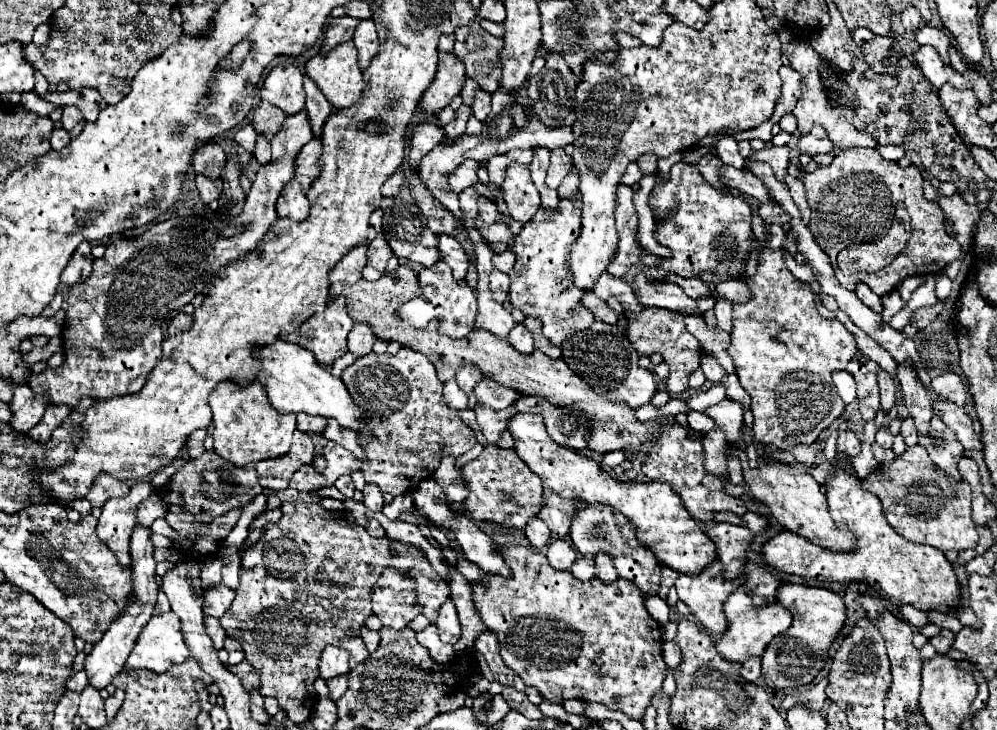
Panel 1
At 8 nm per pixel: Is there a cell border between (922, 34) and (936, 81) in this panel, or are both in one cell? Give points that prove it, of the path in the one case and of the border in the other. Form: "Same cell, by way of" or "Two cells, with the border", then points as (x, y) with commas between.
Two cells, with the border (921, 46), (931, 46), (933, 49), (935, 49), (937, 53), (939, 53), (944, 64), (950, 64)

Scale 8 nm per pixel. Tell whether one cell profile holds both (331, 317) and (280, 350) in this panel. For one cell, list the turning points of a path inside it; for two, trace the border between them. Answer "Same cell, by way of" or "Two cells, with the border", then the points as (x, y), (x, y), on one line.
Two cells, with the border (278, 338), (308, 349), (315, 356), (317, 363), (324, 367), (329, 367)

